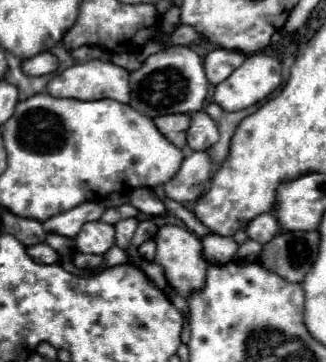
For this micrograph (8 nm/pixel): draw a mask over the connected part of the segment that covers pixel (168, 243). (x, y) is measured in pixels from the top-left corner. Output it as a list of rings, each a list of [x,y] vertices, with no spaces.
[[[163,225],[155,235],[155,243],[157,243],[155,263],[159,263],[163,267],[165,277],[169,281],[169,287],[175,289],[185,299],[191,295],[191,291],[199,291],[199,287],[203,287],[203,283],[205,283],[207,267],[209,267],[207,261],[203,259],[203,245],[199,243],[199,237],[193,235],[185,227]]]

